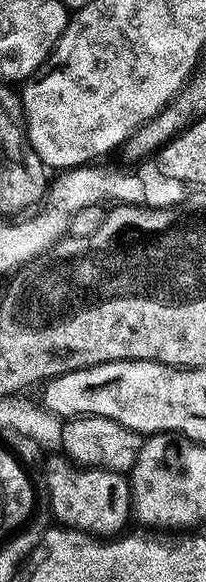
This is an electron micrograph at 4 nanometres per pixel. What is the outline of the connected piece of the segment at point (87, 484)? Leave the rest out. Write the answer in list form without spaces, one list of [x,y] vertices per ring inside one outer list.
[[[61,455],[58,456],[50,461],[47,459],[44,464],[50,508],[55,516],[53,519],[59,525],[95,538],[117,537],[123,531],[121,528],[125,526],[126,519],[129,521],[132,516],[129,479],[121,472],[108,472],[103,468],[81,470]]]

